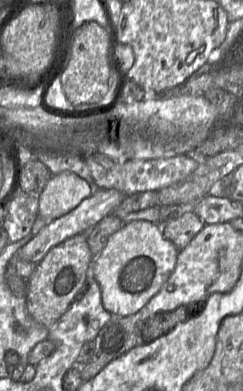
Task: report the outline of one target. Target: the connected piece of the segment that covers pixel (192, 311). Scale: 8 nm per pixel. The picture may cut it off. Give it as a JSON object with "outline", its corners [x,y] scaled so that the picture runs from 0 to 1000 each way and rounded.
{"outline":[[[835,775],[774,783],[741,783],[704,795],[646,801],[617,811],[584,831],[580,867],[593,877],[617,877],[658,859],[704,847],[728,829],[770,821],[815,806],[835,790]]]}

